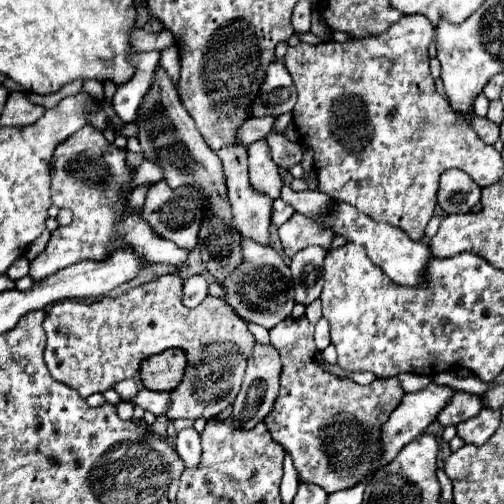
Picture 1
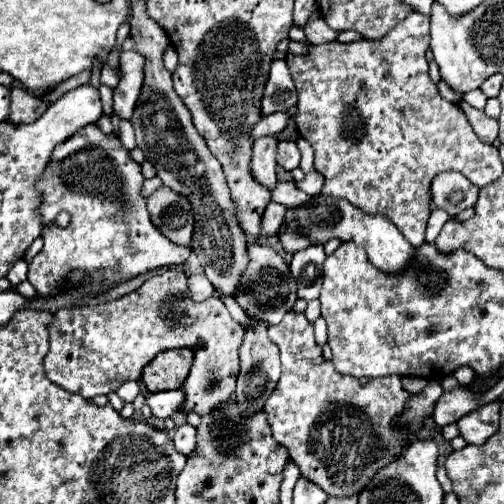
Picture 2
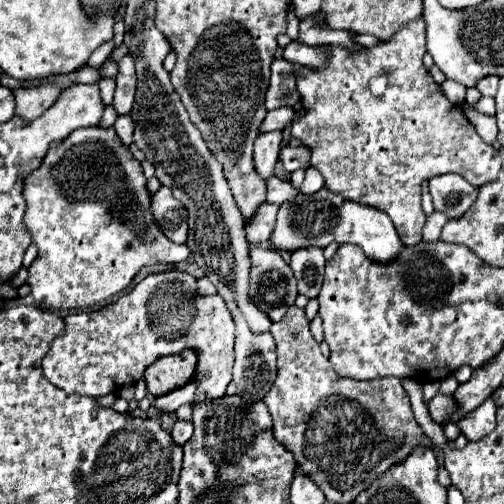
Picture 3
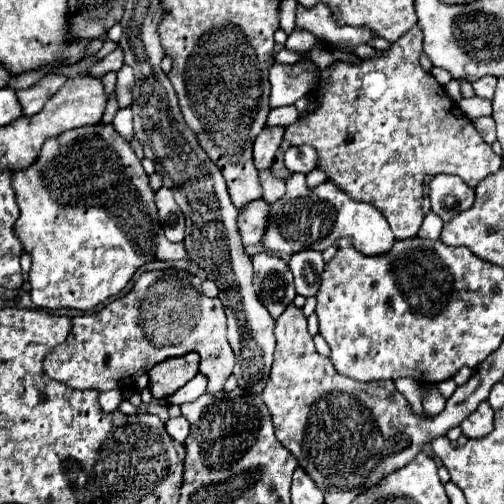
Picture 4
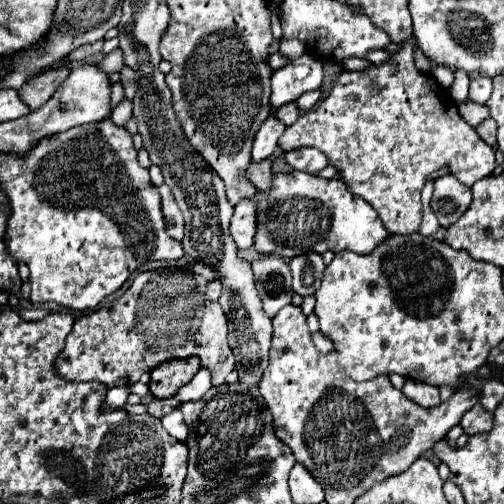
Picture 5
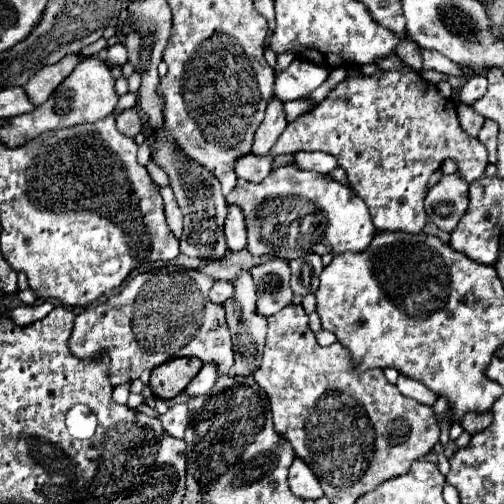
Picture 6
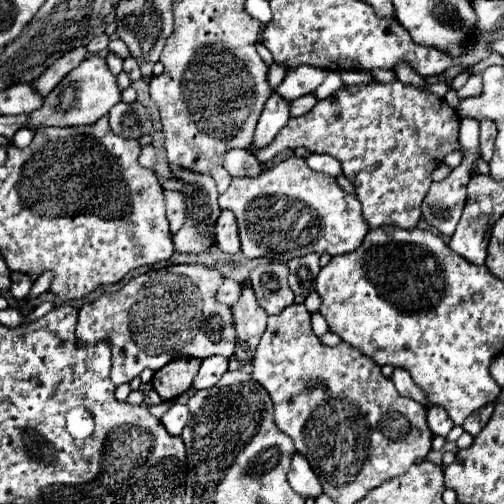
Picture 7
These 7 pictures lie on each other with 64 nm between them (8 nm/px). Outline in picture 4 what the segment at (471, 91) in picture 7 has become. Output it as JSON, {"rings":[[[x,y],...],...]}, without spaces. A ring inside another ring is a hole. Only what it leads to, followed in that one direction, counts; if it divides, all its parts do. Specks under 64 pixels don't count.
{"rings":[[[492,76],[480,78],[480,80],[472,82],[472,88],[474,88],[474,94],[476,94],[478,98],[490,100],[490,98],[494,96],[494,88],[496,88],[496,78],[492,78]]]}

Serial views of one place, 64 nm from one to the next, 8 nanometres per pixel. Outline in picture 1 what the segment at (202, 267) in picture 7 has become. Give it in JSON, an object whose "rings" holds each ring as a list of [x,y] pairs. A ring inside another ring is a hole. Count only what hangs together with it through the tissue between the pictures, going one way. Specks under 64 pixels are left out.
{"rings":[[[164,274],[160,278],[154,278],[138,288],[132,288],[130,292],[110,300],[102,298],[100,302],[94,304],[82,304],[82,302],[60,302],[56,304],[46,320],[44,320],[44,330],[48,336],[44,360],[48,366],[48,372],[52,374],[54,380],[74,388],[80,392],[80,396],[88,398],[90,394],[96,392],[106,392],[114,388],[116,382],[122,382],[126,378],[136,378],[140,364],[168,348],[182,348],[190,360],[190,368],[194,368],[194,378],[190,378],[190,396],[178,396],[178,400],[172,400],[172,406],[168,408],[168,418],[212,418],[220,414],[224,408],[228,408],[240,390],[242,378],[244,378],[244,368],[246,368],[246,358],[252,352],[252,342],[254,336],[248,332],[244,320],[224,304],[220,298],[206,296],[204,302],[196,308],[186,308],[182,304],[182,286],[184,280],[178,274]]]}

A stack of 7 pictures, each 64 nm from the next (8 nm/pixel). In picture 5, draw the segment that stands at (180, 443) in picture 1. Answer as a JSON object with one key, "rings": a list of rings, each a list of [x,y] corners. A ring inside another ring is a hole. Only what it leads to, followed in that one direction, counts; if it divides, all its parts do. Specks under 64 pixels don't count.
{"rings":[[[176,408],[174,412],[162,416],[162,426],[164,426],[164,430],[166,430],[170,436],[174,436],[174,438],[180,440],[180,442],[184,442],[186,436],[188,436],[188,426],[186,426],[186,422],[184,422],[184,416],[182,416],[182,410],[180,410],[180,408]]]}

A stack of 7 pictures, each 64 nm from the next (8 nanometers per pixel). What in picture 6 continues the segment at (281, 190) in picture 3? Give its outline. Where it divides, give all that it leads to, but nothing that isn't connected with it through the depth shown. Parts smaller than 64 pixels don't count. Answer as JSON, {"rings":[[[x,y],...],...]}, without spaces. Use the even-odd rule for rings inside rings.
{"rings":[[[252,152],[240,156],[240,160],[236,160],[236,176],[248,182],[262,182],[268,172],[270,172],[270,162],[272,156],[256,156]]]}

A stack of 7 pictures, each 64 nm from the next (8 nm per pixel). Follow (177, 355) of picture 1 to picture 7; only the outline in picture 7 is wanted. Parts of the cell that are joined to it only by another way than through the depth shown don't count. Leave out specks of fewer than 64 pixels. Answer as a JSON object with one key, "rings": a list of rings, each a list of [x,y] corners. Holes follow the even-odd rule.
{"rings":[[[176,358],[154,374],[152,386],[162,400],[178,398],[192,386],[198,368],[200,368],[198,358]]]}

